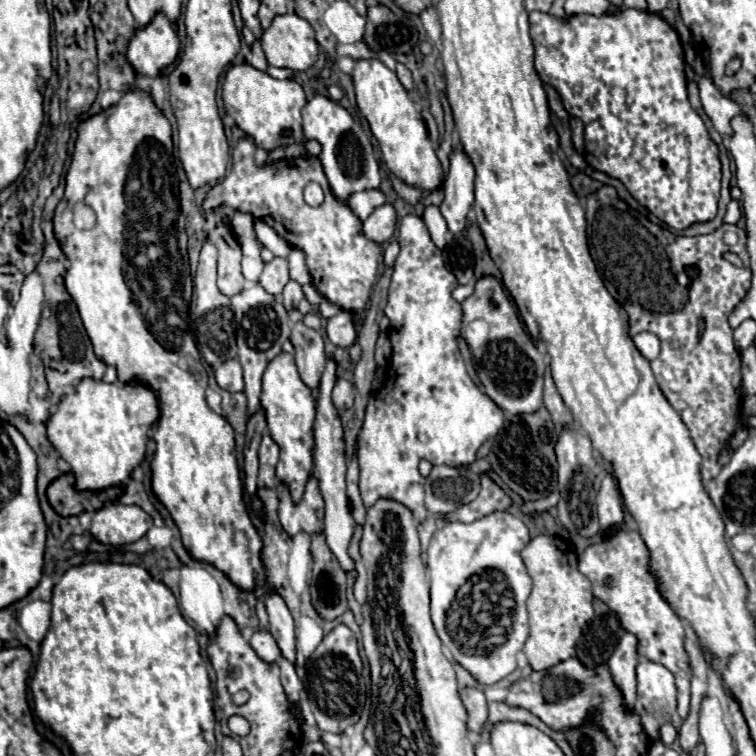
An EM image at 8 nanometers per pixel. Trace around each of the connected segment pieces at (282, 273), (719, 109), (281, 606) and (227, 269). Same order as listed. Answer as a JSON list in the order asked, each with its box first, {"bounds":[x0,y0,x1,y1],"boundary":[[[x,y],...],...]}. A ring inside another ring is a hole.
[{"bounds":[260,258,290,296],"boundary":[[[274,258],[272,262],[268,262],[264,266],[264,272],[260,276],[260,284],[266,292],[270,292],[272,296],[280,296],[284,286],[288,284],[290,276],[288,276],[288,262],[284,258]]]},{"bounds":[696,76,746,136],"boundary":[[[702,76],[696,82],[700,88],[700,100],[702,100],[704,112],[712,120],[714,128],[722,136],[732,136],[732,126],[730,126],[732,118],[734,116],[746,116],[746,112],[734,100],[722,96],[708,76]]]},{"bounds":[264,588,296,662],"boundary":[[[272,588],[272,590],[268,590],[264,604],[268,610],[270,634],[278,642],[282,654],[294,662],[294,654],[296,654],[296,650],[294,650],[294,622],[292,622],[292,614],[290,614],[284,598]]]},{"bounds":[208,226,244,296],"boundary":[[[218,226],[208,234],[208,242],[218,248],[218,288],[226,296],[234,296],[244,288],[244,276],[240,272],[242,248],[232,230]]]}]

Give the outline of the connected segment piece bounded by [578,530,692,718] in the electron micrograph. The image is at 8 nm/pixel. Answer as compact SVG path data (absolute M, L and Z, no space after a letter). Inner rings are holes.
M616 532L600 544L588 546L584 554L578 558L578 570L592 582L592 592L598 600L602 600L612 612L618 614L624 630L636 634L638 638L638 654L648 658L650 662L666 666L674 678L678 688L678 714L680 718L688 716L690 710L690 666L688 656L684 652L684 626L680 616L672 610L666 598L660 592L660 584L656 574L650 568L650 552L642 540L642 536L634 532ZM606 580L612 580L610 586L604 586Z

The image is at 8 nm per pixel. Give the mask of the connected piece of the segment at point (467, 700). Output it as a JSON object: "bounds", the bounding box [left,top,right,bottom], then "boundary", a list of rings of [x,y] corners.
{"bounds":[460,688,488,732],"boundary":[[[462,688],[460,698],[462,698],[466,714],[468,714],[468,728],[474,730],[474,732],[480,732],[486,718],[488,718],[484,692],[478,690],[478,688]]]}

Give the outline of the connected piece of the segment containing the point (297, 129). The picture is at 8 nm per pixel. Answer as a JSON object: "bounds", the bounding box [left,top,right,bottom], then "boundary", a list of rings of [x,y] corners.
{"bounds":[222,64,322,156],"boundary":[[[250,64],[232,66],[226,72],[222,84],[222,100],[226,112],[234,118],[240,130],[256,140],[256,146],[274,150],[276,146],[301,143],[312,156],[318,156],[322,152],[322,146],[316,140],[303,139],[301,111],[306,104],[306,96],[296,80],[276,80]]]}

